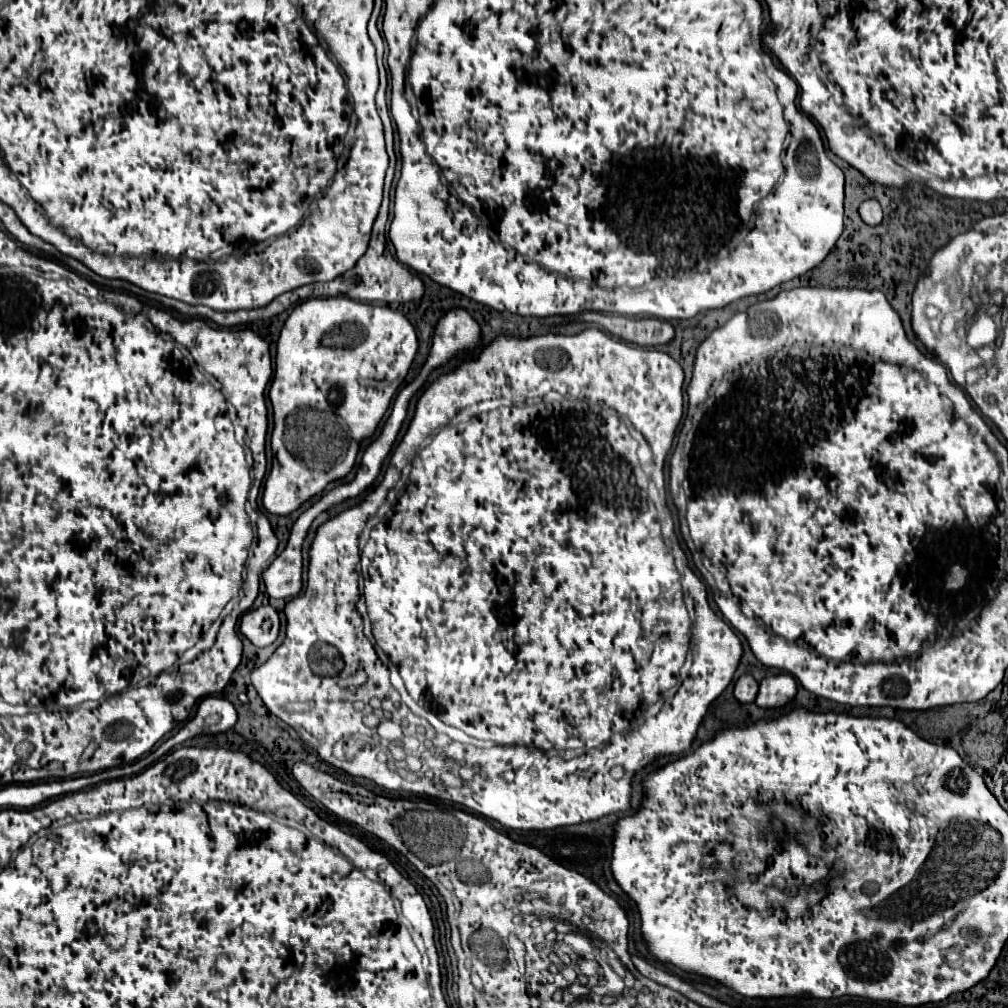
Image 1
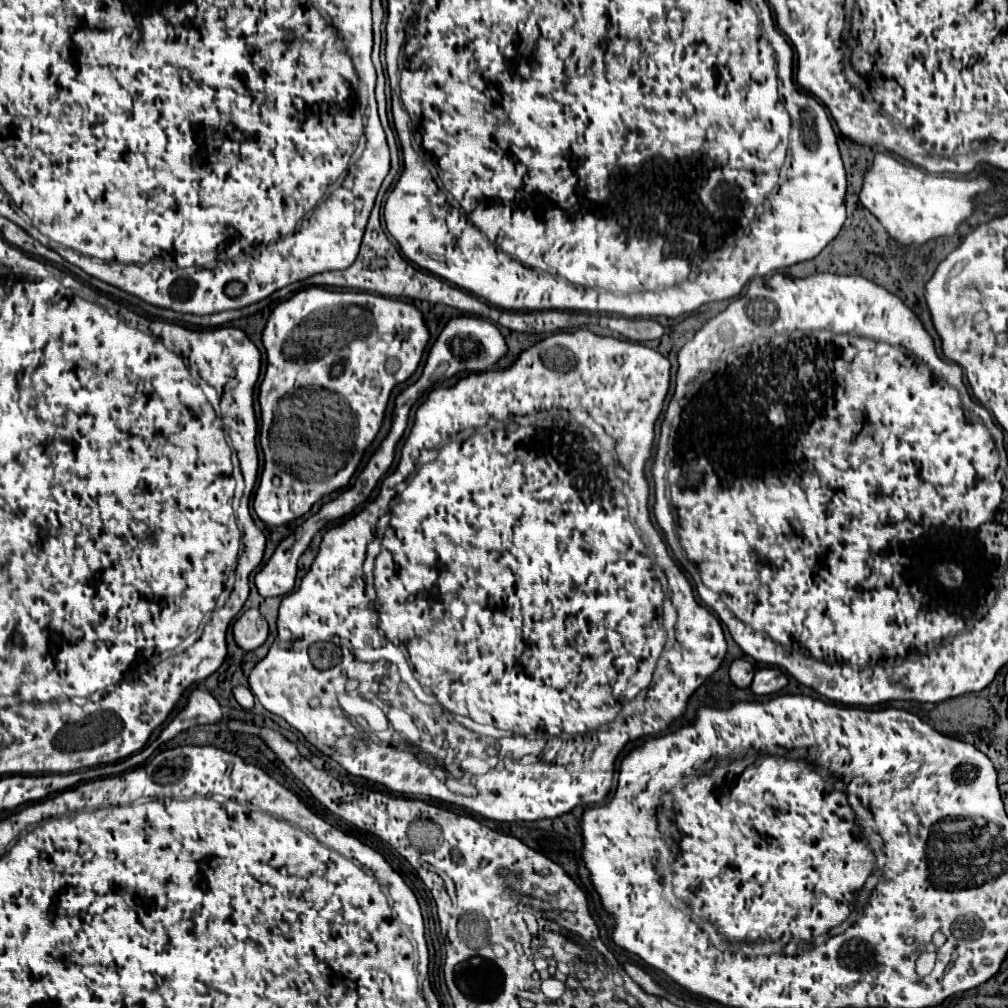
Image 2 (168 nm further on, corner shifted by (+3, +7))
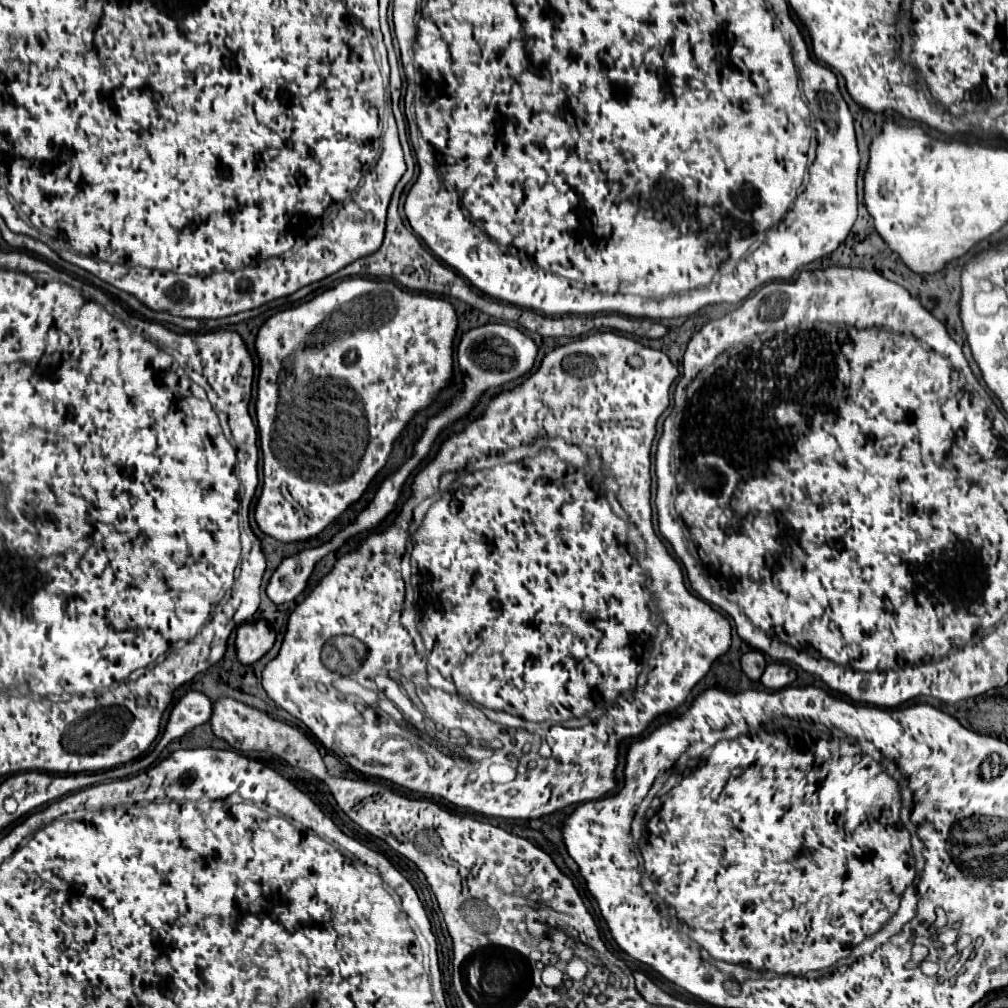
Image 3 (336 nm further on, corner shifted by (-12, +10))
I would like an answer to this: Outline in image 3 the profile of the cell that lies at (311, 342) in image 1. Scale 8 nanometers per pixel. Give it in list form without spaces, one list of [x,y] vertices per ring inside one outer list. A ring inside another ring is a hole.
[[[349,278],[339,282],[337,286],[321,292],[319,296],[298,305],[287,307],[281,312],[273,314],[257,334],[257,354],[261,360],[261,374],[259,374],[259,390],[257,390],[257,426],[259,426],[259,444],[263,452],[263,492],[259,496],[255,518],[259,528],[281,540],[281,542],[297,542],[323,532],[349,504],[357,502],[375,474],[385,466],[391,446],[405,424],[413,418],[417,410],[429,406],[435,394],[451,380],[453,374],[453,338],[457,330],[457,316],[453,306],[429,294],[407,292],[395,286],[393,282],[383,280],[367,280],[367,278]]]

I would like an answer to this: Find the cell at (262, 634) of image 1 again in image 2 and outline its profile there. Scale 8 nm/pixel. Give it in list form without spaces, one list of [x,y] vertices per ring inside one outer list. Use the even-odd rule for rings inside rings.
[[[250,609],[246,613],[240,615],[240,619],[234,623],[232,627],[232,635],[234,641],[240,649],[244,651],[254,651],[256,647],[260,647],[266,637],[268,637],[268,623],[266,619],[260,615],[260,611]]]

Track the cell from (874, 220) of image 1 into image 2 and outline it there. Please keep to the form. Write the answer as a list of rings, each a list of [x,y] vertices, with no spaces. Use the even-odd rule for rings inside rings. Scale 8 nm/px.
[[[876,153],[872,165],[864,173],[860,203],[878,219],[890,238],[898,242],[900,247],[910,247],[956,235],[960,223],[974,213],[976,197],[994,189],[996,185],[990,181],[988,173],[982,173],[976,179],[930,175],[914,165],[900,163],[886,153]]]

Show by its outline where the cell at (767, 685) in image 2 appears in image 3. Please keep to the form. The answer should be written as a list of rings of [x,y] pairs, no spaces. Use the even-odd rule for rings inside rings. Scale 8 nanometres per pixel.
[[[773,662],[765,668],[763,676],[761,676],[761,684],[769,690],[781,690],[785,686],[789,686],[793,680],[797,678],[797,672],[793,666],[789,664],[781,664],[781,662]]]

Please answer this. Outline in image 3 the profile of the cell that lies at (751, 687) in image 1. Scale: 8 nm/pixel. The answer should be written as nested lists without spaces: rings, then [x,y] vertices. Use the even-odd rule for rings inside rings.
[[[747,652],[741,656],[741,668],[751,680],[759,680],[765,666],[767,666],[767,662],[761,652]]]

